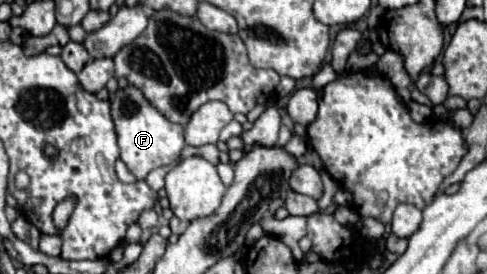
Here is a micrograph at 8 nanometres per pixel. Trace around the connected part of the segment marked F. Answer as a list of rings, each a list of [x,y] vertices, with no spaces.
[[[128,84],[126,88],[118,88],[114,96],[110,96],[110,112],[116,126],[120,160],[128,166],[128,170],[138,178],[144,180],[150,170],[158,166],[172,164],[180,160],[180,150],[184,148],[184,130],[180,124],[166,120],[148,100],[142,96],[138,88]]]

